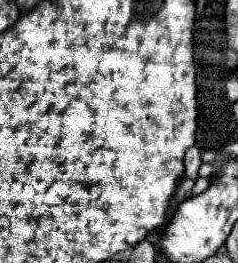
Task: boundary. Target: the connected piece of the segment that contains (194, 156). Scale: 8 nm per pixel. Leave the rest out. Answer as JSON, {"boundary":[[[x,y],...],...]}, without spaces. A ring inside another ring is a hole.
{"boundary":[[[191,147],[191,151],[187,151],[185,155],[185,177],[187,179],[197,179],[199,177],[199,167],[201,167],[201,155],[197,147]]]}

